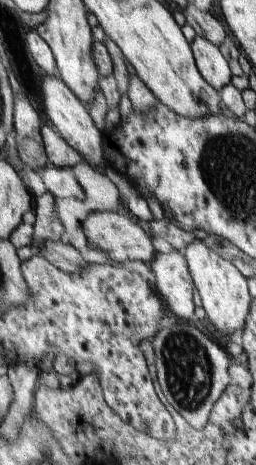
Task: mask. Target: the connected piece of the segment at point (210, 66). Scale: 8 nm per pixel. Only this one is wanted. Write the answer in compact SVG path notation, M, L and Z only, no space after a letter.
M196 36L191 45L196 65L205 80L217 91L229 85L232 77L229 62L224 58L219 47L203 36Z

